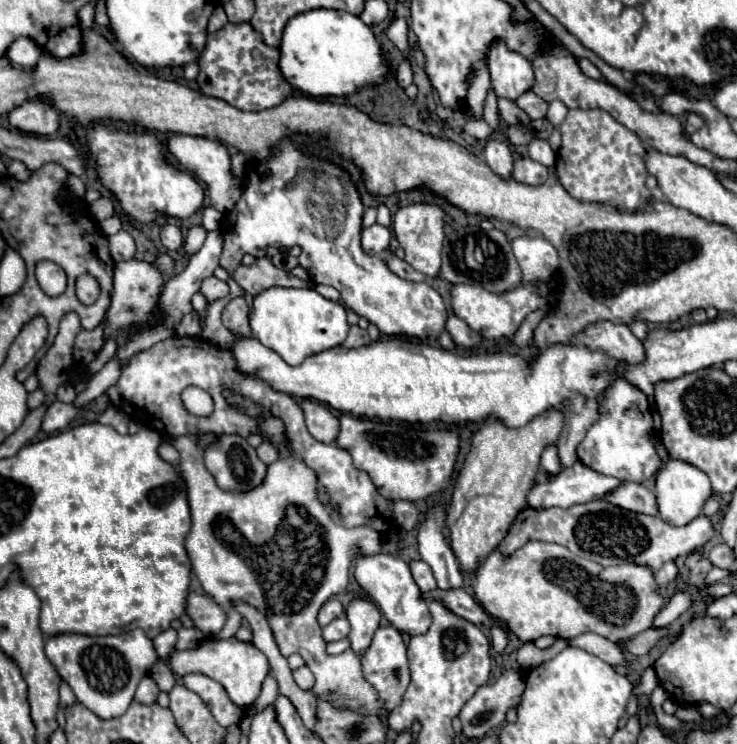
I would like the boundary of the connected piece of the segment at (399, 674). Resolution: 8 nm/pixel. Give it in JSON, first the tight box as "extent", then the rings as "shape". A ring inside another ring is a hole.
{"extent":[360,626,410,712],"shape":[[[392,626],[378,628],[374,638],[372,638],[372,644],[370,644],[368,652],[362,656],[360,662],[362,662],[362,670],[364,670],[366,680],[380,692],[380,696],[384,700],[384,708],[388,712],[392,712],[400,704],[400,700],[406,692],[406,686],[410,682],[408,660],[406,660],[406,642],[404,642],[402,632],[392,628]]]}

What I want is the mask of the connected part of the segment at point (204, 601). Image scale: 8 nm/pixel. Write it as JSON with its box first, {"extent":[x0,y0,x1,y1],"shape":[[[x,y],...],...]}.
{"extent":[186,592,226,636],"shape":[[[188,592],[186,600],[186,614],[192,618],[194,626],[202,630],[206,636],[218,634],[222,626],[226,624],[226,610],[218,606],[210,596],[198,594],[198,592]]]}

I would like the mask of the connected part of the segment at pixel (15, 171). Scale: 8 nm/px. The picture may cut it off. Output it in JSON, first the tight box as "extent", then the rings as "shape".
{"extent":[8,160,30,180],"shape":[[[12,160],[12,162],[10,162],[8,174],[10,174],[12,178],[16,178],[16,180],[26,180],[26,178],[30,176],[26,164],[20,164],[20,160]]]}

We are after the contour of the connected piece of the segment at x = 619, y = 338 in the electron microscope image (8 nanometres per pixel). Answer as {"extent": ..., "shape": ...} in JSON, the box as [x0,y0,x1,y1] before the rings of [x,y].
{"extent":[574,320,644,364],"shape":[[[598,320],[596,324],[588,324],[582,332],[574,336],[576,344],[588,346],[592,350],[602,350],[610,358],[626,360],[636,364],[644,360],[642,342],[630,332],[626,324],[612,324],[610,320]]]}

